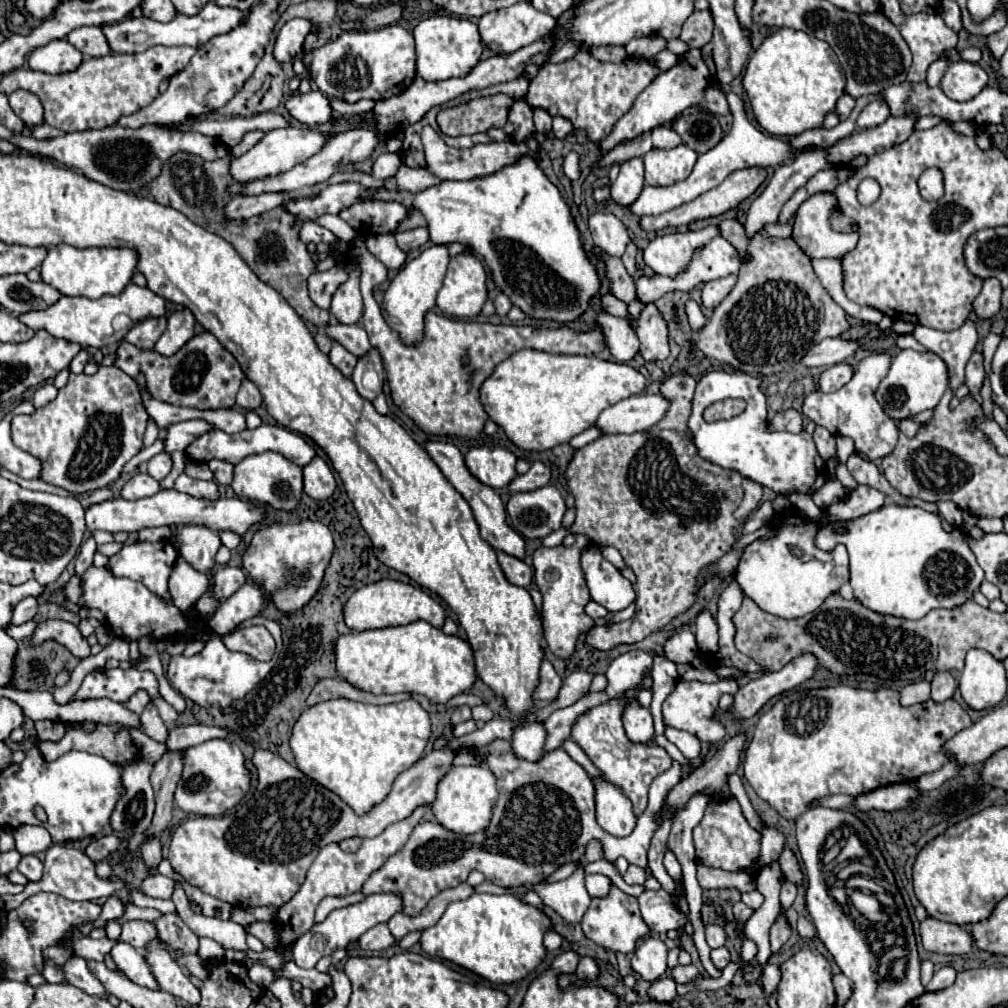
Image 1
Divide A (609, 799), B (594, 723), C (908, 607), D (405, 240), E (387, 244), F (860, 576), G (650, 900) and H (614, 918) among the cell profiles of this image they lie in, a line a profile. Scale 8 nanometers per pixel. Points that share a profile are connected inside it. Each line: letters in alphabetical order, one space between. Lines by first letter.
A
B
C F
D
E
G
H

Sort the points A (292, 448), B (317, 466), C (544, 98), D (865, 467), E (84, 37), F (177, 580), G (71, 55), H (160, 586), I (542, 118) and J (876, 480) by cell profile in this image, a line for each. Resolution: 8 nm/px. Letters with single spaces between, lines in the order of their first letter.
A
B
C
D J
E
F
G
H
I

